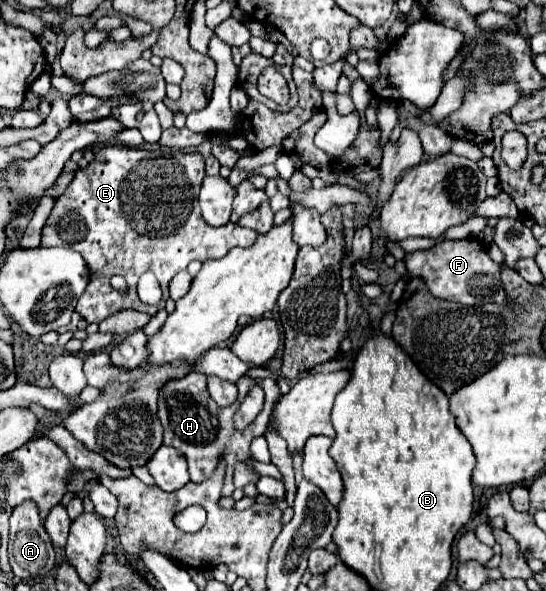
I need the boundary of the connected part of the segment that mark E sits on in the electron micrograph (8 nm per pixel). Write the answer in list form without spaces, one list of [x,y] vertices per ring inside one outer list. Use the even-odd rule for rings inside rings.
[[[105,146],[97,152],[97,158],[93,158],[87,168],[77,170],[75,182],[63,192],[63,198],[55,202],[51,216],[47,220],[47,226],[43,228],[41,246],[63,246],[77,250],[89,270],[91,270],[91,282],[77,302],[77,312],[81,318],[91,324],[103,322],[107,316],[121,312],[121,310],[137,310],[147,314],[157,314],[161,308],[165,308],[165,302],[169,298],[169,282],[171,278],[185,270],[189,262],[199,260],[205,262],[209,258],[223,258],[231,248],[241,246],[247,248],[255,242],[259,234],[251,228],[241,228],[233,222],[221,228],[207,226],[201,218],[199,210],[199,188],[205,178],[205,158],[199,152],[149,152],[139,148],[127,148],[127,146]],[[151,270],[161,284],[163,298],[157,306],[143,304],[137,296],[137,282],[139,276]],[[111,276],[125,276],[127,280],[127,292],[119,292],[111,286]]]

